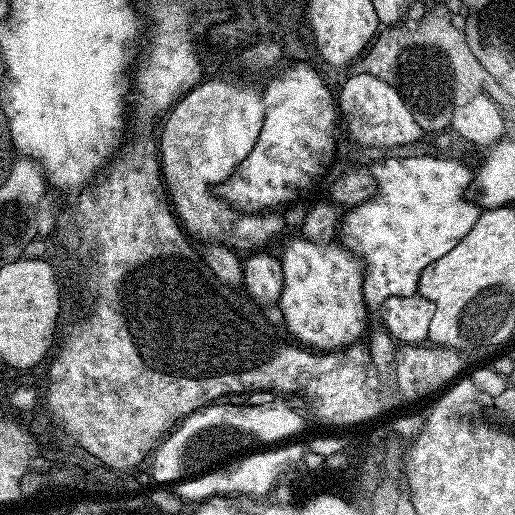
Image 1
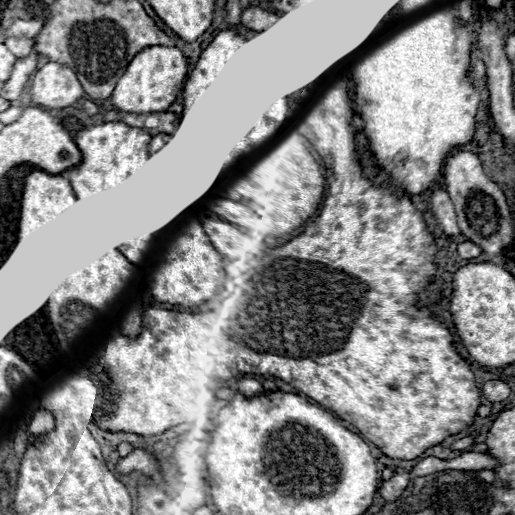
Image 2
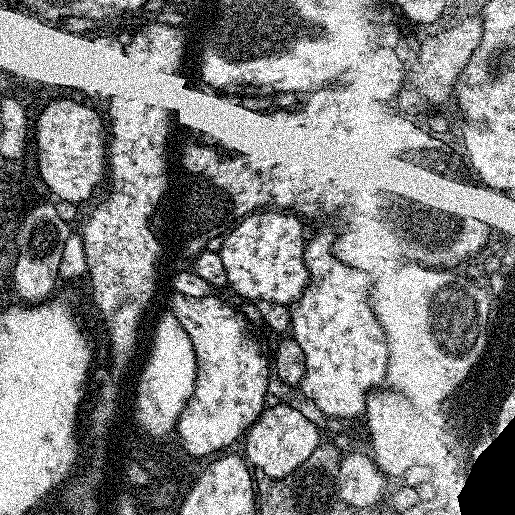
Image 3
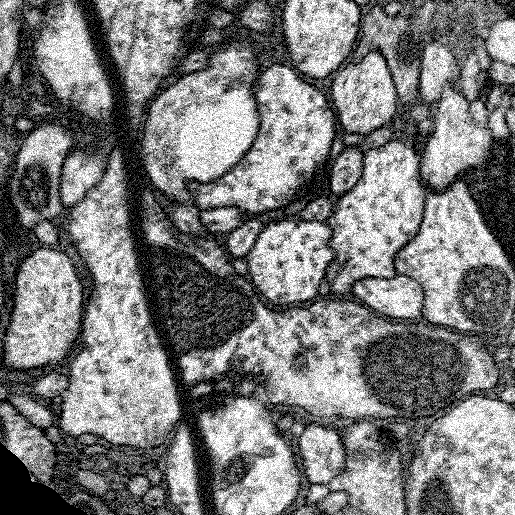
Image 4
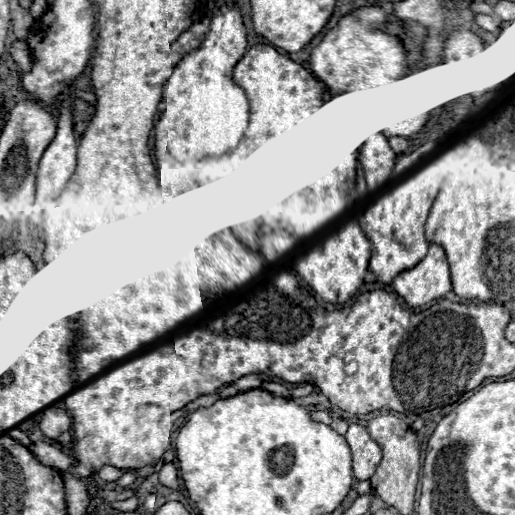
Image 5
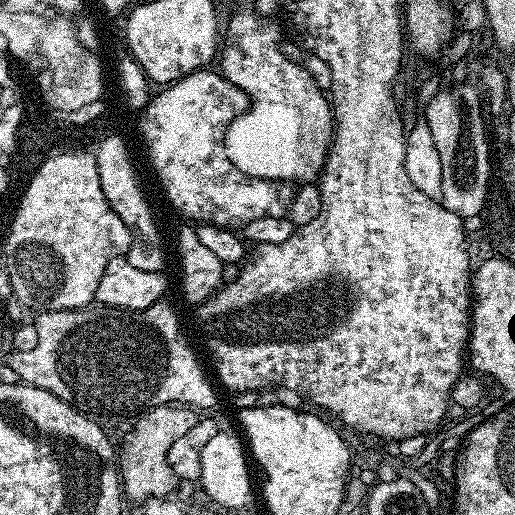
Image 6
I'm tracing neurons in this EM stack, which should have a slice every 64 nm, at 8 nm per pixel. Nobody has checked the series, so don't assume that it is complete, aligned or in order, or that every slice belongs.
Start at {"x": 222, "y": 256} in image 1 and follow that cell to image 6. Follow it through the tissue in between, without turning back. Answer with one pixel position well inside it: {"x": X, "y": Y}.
{"x": 306, "y": 207}

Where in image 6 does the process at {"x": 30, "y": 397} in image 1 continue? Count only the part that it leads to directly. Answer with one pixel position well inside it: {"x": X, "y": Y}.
{"x": 466, "y": 393}

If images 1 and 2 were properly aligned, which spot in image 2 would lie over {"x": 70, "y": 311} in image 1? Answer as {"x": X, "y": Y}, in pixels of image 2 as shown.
{"x": 437, "y": 316}

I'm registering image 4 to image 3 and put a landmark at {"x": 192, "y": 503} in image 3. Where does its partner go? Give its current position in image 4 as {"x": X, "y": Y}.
{"x": 296, "y": 22}

